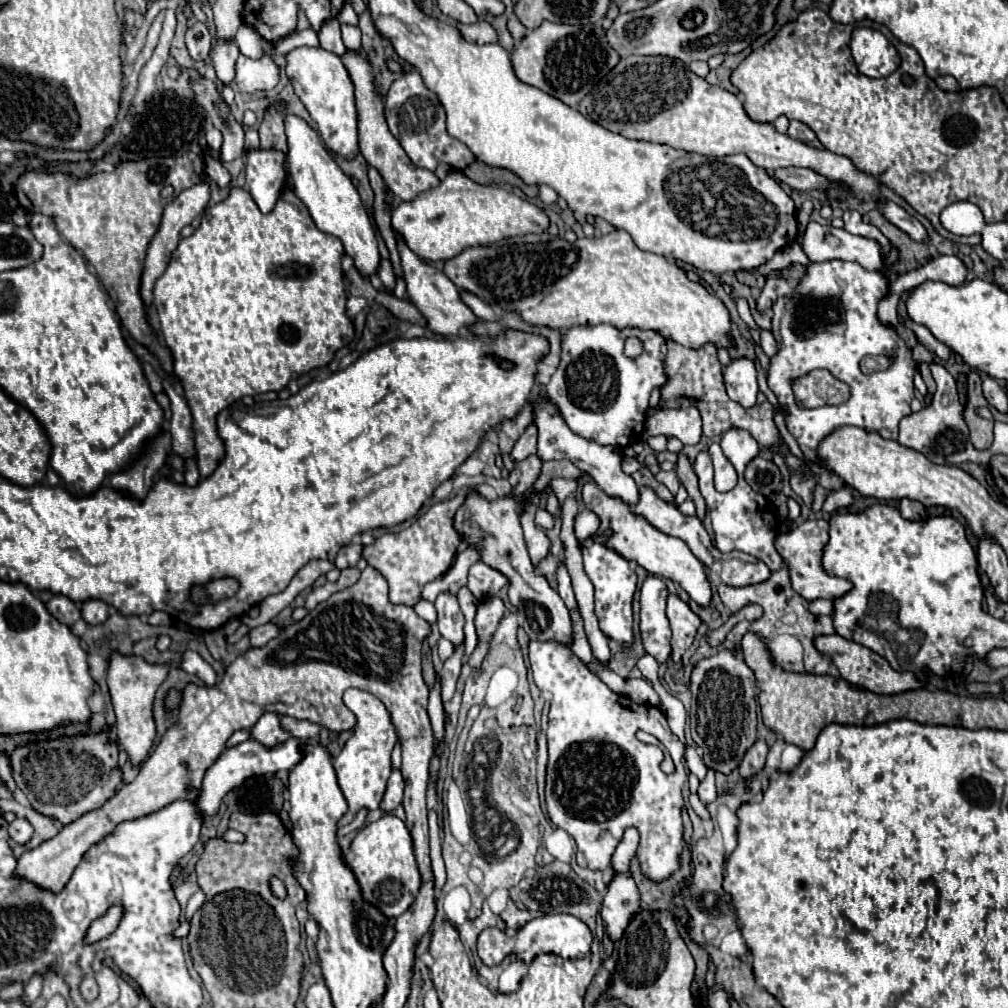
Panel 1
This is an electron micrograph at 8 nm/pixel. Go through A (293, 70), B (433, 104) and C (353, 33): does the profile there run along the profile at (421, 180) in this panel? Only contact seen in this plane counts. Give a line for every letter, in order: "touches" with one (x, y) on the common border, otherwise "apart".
A: touches (355, 103)
B: touches (400, 143)
C: touches (355, 51)

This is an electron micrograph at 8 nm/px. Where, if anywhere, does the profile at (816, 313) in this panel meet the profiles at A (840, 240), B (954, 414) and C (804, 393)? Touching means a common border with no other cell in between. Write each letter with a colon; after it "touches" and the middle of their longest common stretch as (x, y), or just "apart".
A: touches (859, 264)
B: touches (898, 425)
C: touches (821, 405)

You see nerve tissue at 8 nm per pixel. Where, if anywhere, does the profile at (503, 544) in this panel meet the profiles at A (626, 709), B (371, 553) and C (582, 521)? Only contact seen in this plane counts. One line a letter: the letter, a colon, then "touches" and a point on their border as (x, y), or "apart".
A: touches (552, 640)
B: touches (456, 512)
C: apart

